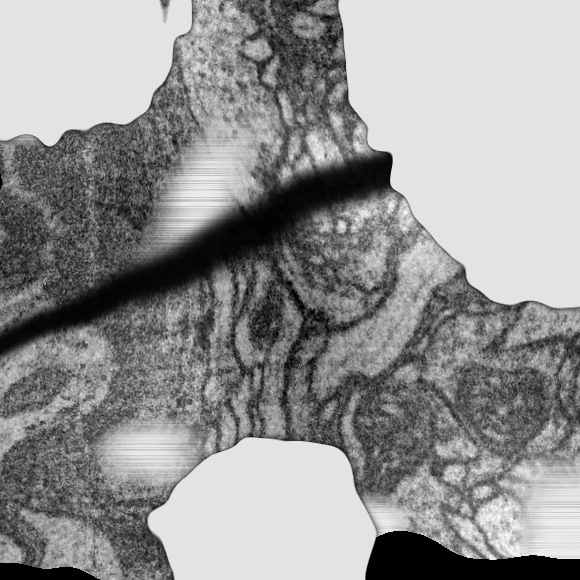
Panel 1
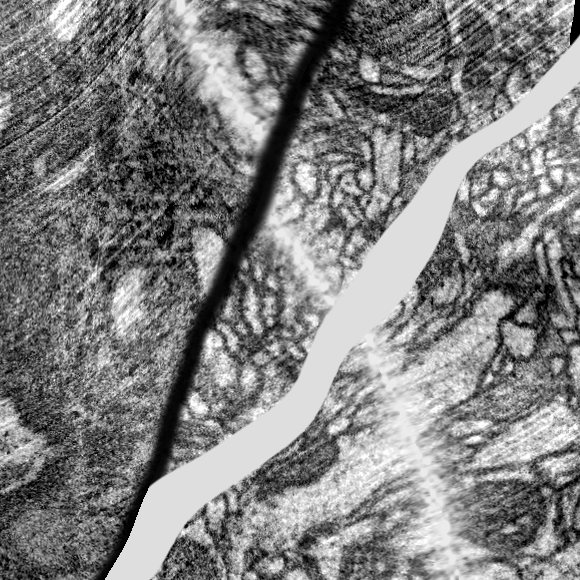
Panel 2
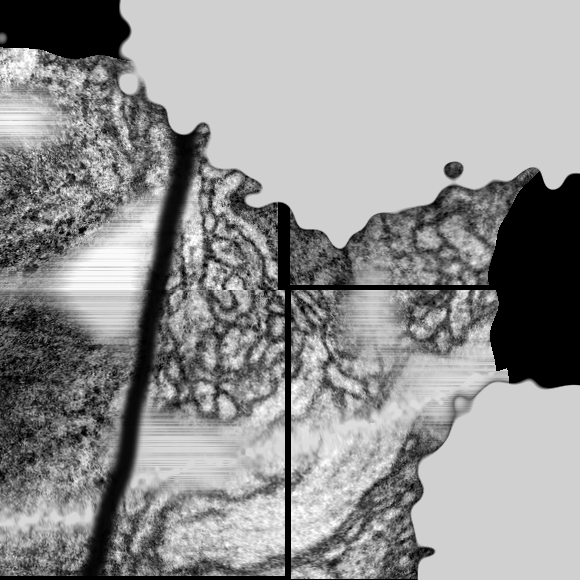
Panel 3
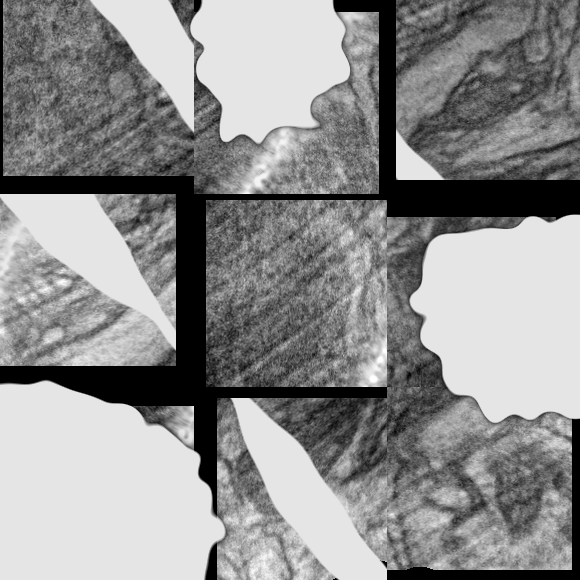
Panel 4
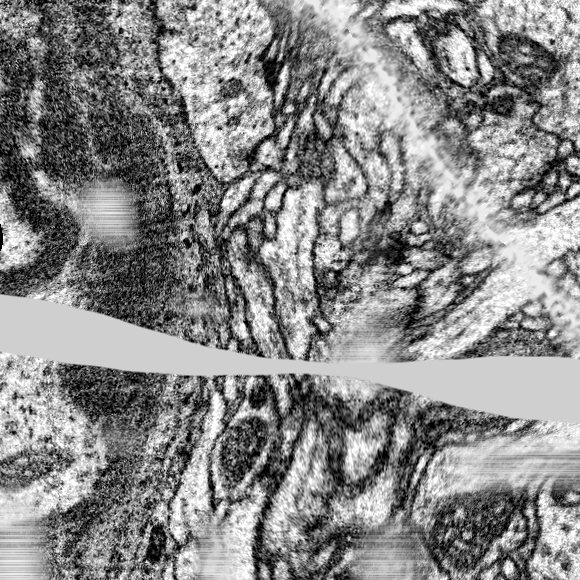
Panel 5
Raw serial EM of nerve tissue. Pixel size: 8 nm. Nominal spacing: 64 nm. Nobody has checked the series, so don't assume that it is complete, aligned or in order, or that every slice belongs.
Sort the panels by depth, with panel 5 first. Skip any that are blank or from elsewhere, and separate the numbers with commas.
5, 1, 3, 4, 2

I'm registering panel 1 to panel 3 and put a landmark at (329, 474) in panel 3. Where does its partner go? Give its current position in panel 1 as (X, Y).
(405, 278)

